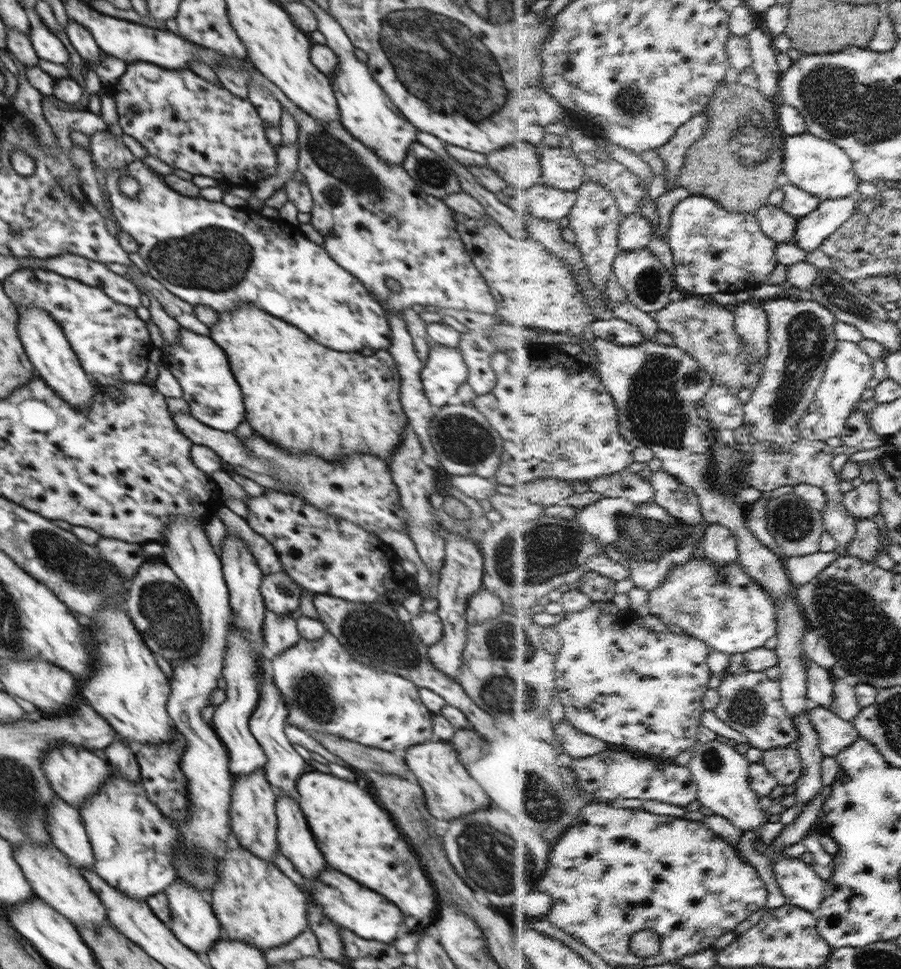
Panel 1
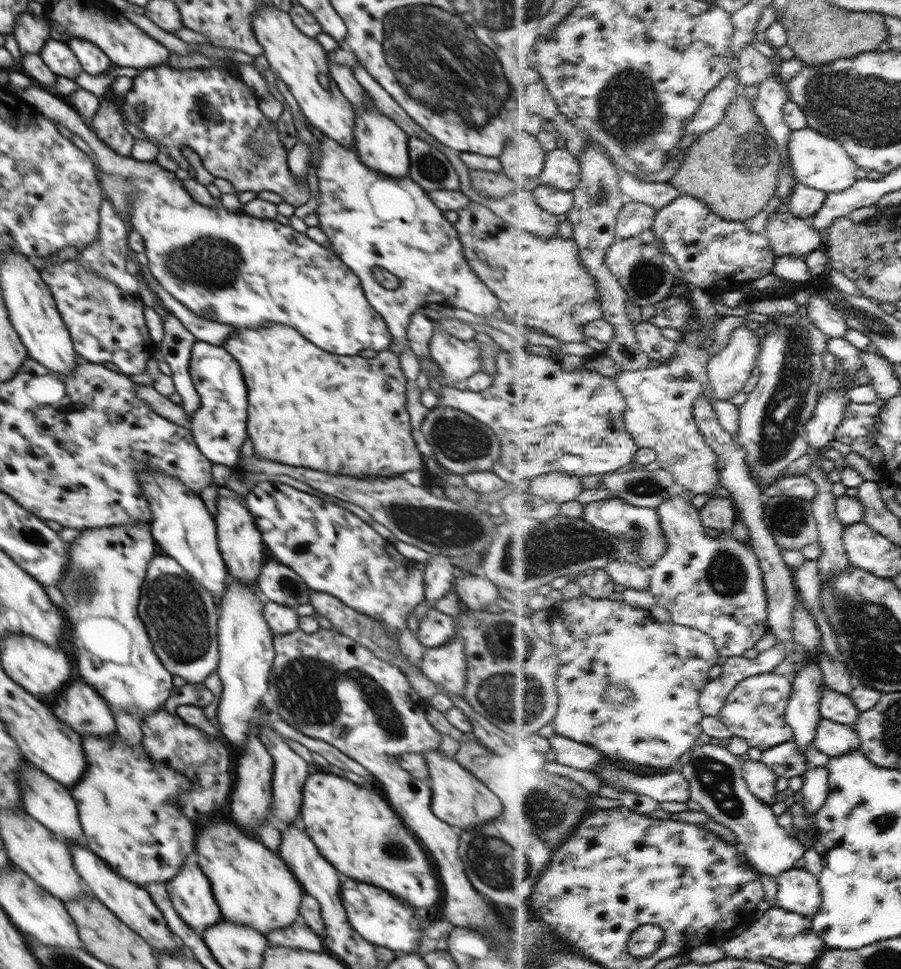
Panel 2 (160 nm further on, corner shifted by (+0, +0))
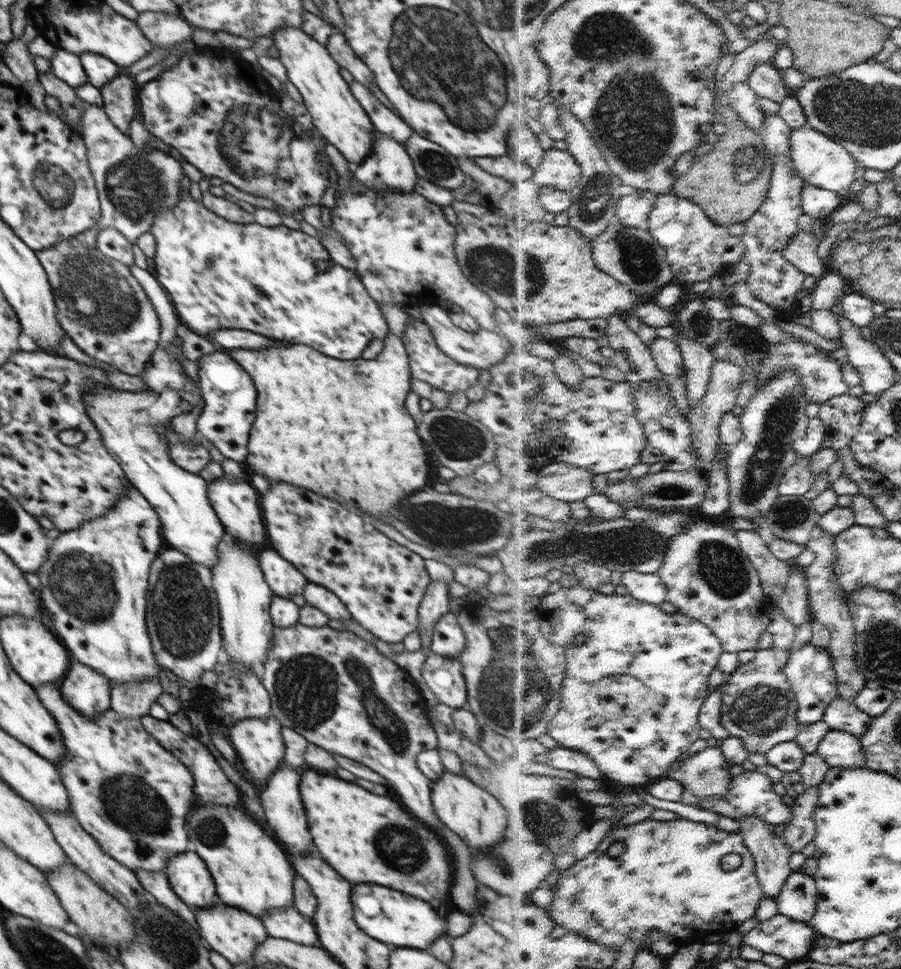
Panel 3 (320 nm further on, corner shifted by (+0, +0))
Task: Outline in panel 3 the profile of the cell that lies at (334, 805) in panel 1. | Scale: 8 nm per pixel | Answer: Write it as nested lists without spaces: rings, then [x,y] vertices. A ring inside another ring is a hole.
[[[316,772],[302,774],[300,794],[306,808],[306,818],[308,818],[314,844],[318,846],[322,858],[340,876],[344,876],[354,884],[372,882],[372,884],[388,886],[422,900],[432,900],[432,898],[440,900],[442,896],[446,896],[450,888],[452,870],[454,870],[453,867],[450,868],[452,866],[450,858],[453,856],[448,856],[448,850],[444,848],[442,840],[436,838],[438,834],[436,831],[426,827],[423,822],[414,820],[408,812],[400,808],[400,804],[396,804],[386,796],[378,796],[360,786],[344,782],[340,778],[320,776]]]

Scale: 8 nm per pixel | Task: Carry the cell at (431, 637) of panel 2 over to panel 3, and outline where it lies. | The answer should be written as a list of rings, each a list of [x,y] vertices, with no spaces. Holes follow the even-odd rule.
[[[448,612],[440,617],[433,630],[430,648],[438,656],[458,658],[466,646],[466,637],[457,615]]]

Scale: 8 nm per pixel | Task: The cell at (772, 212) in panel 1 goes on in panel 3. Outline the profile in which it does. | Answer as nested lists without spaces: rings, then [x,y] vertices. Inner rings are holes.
[[[801,229],[801,232],[787,246],[786,258],[789,258],[790,262],[805,271],[807,275],[811,274],[821,279],[830,271],[827,260],[820,258],[818,248],[820,248],[821,241],[811,229]]]

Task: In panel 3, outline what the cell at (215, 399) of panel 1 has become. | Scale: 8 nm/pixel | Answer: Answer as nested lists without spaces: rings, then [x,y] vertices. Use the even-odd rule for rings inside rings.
[[[221,350],[203,355],[197,360],[198,382],[203,398],[202,411],[197,418],[197,432],[220,450],[225,458],[240,463],[248,456],[250,429],[257,415],[257,392],[253,378],[232,358]]]

